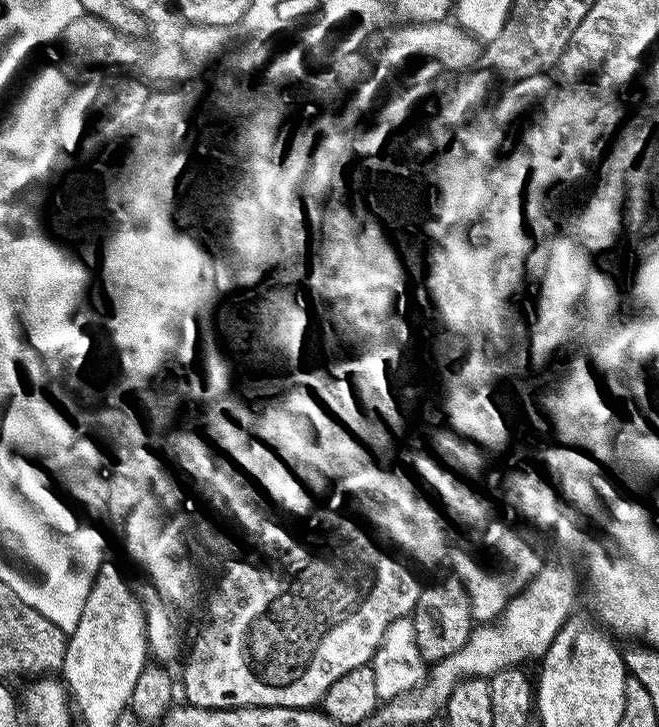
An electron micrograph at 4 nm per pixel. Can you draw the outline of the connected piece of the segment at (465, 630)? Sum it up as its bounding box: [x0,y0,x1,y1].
[410,574,474,662]

